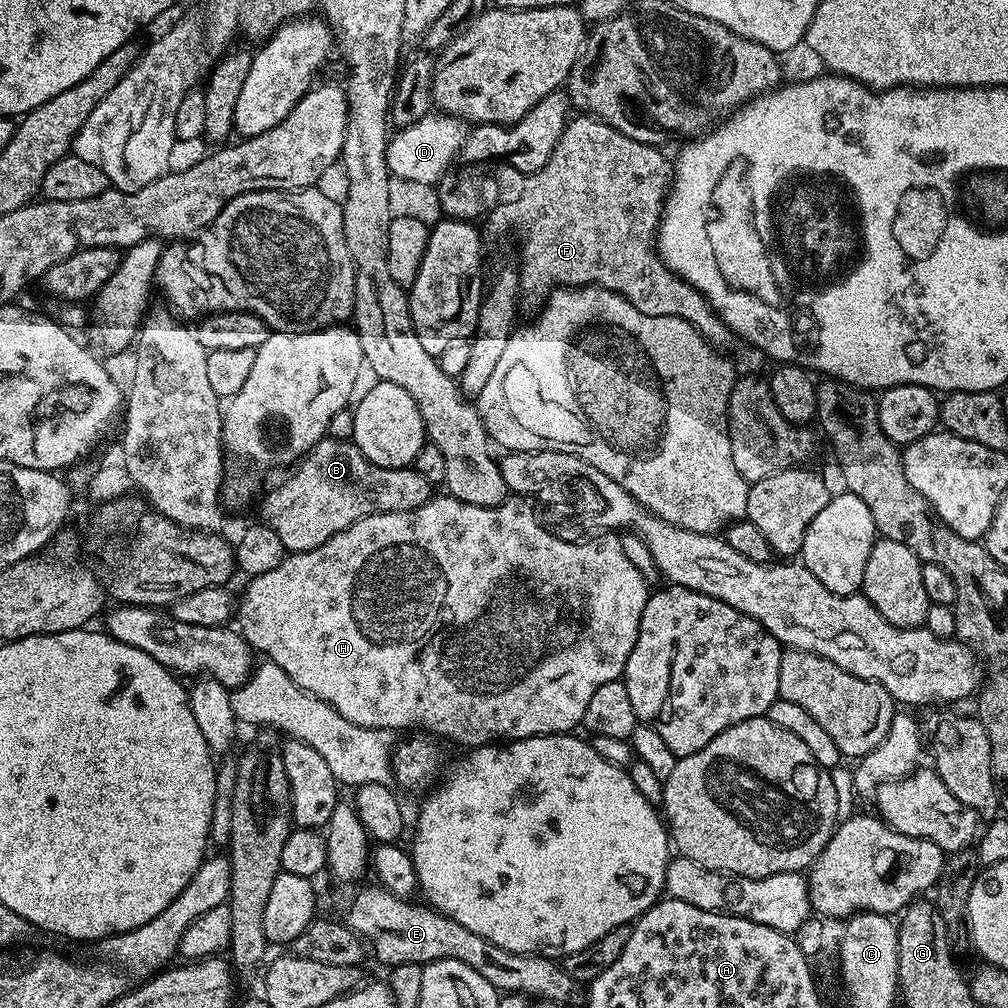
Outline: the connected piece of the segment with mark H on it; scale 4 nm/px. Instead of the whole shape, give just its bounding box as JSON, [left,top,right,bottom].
[238,494,650,746]

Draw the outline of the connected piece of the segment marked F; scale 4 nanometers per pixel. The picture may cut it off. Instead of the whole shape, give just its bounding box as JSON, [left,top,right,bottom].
[508,114,734,350]

